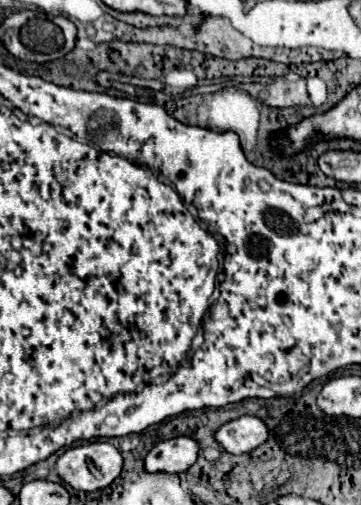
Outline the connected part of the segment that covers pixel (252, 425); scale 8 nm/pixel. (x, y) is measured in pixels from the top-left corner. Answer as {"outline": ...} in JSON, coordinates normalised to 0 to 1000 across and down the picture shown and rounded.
{"outline":[[[698,822],[659,826],[598,853],[598,873],[648,901],[704,893],[731,869],[742,869],[742,846],[726,830]]]}

